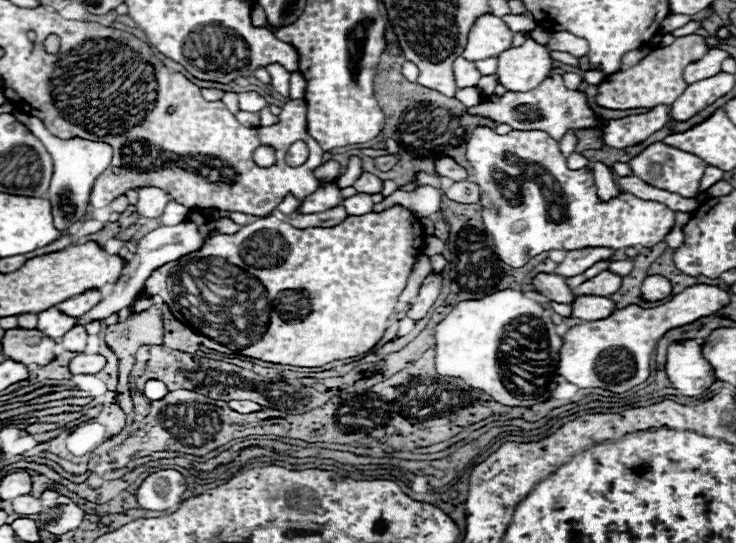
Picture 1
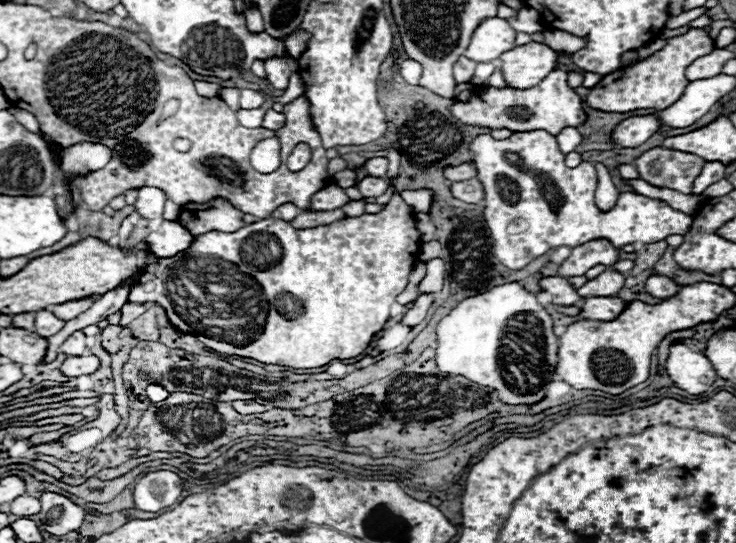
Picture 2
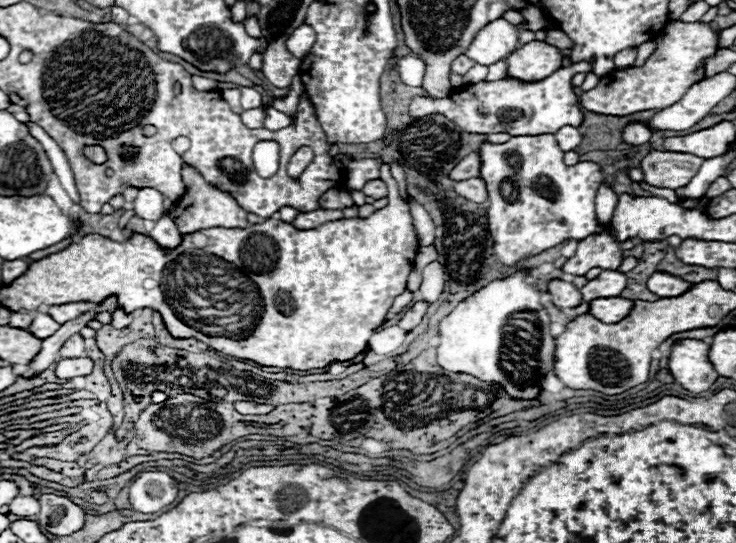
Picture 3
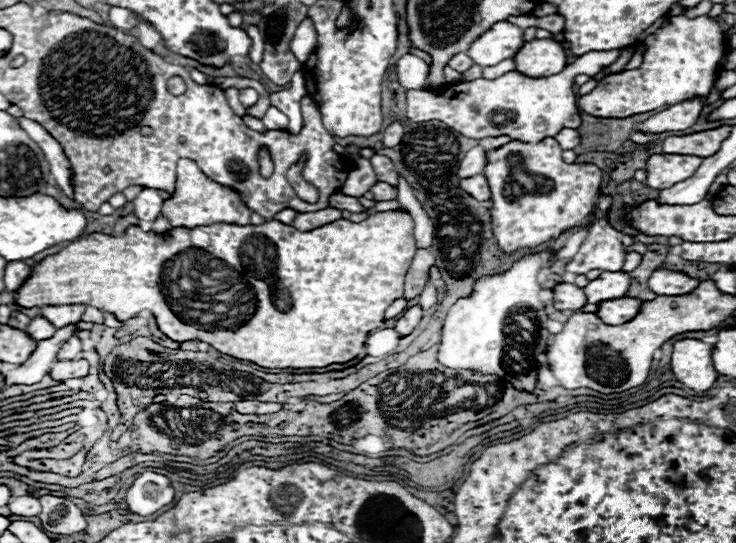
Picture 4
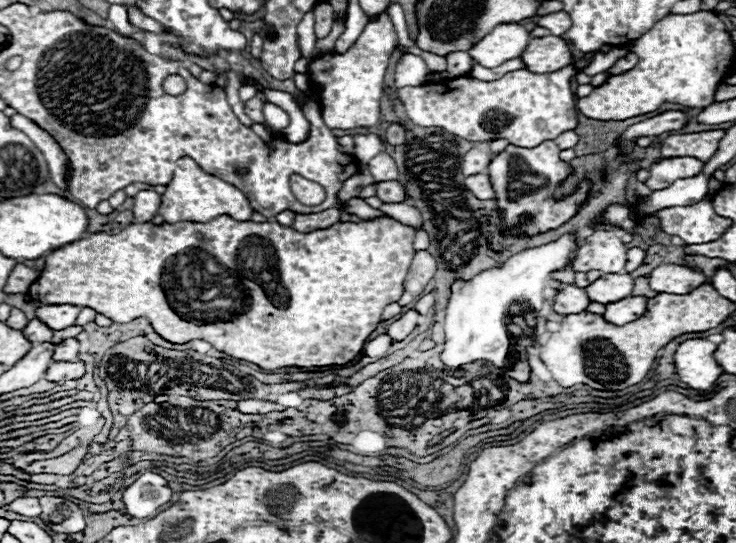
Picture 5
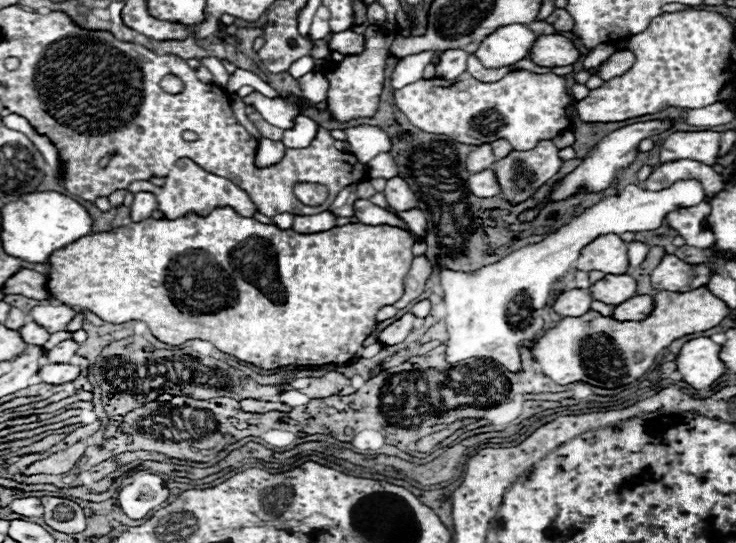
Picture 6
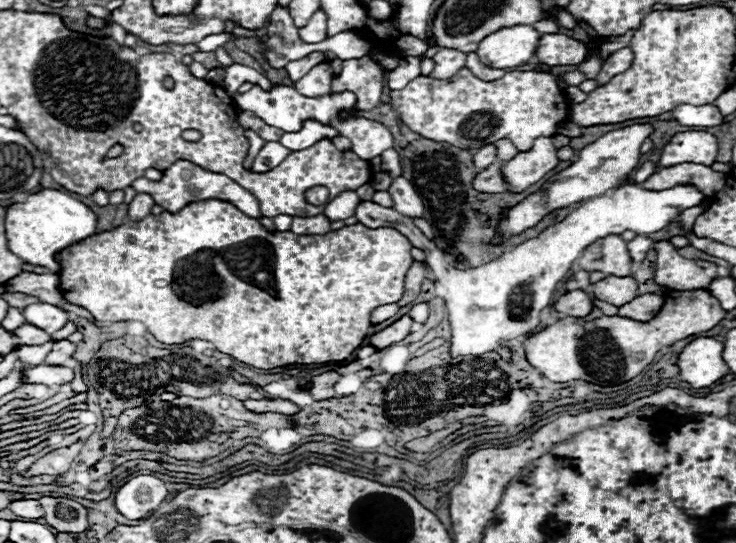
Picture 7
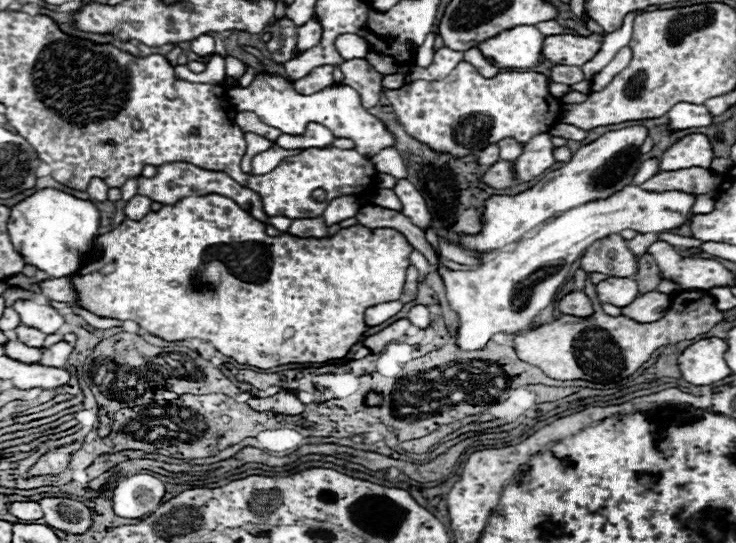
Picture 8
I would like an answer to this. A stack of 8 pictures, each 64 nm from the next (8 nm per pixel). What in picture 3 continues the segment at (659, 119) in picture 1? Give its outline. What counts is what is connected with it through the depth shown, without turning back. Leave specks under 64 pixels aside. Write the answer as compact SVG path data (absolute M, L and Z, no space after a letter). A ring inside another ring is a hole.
M630 124L624 130L624 142L632 144L632 146L646 144L650 140L650 136L652 136L652 130L646 124Z

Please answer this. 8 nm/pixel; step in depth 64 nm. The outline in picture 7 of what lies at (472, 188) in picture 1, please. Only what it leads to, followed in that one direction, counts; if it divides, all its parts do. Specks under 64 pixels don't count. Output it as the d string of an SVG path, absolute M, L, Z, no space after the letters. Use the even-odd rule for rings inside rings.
M498 160L496 164L492 164L492 168L482 170L482 172L476 176L476 180L472 182L474 188L476 188L478 192L506 192L506 190L508 190L508 184L506 184L506 180L504 180L504 176L502 176L502 164L504 164L504 162Z

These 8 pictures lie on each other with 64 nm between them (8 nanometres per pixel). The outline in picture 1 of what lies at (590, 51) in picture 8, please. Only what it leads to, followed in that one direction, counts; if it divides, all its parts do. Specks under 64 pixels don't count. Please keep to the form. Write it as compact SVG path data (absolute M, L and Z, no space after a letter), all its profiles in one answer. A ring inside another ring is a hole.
M521 32L526 42L498 56L498 80L510 92L528 92L552 72L552 59L577 67L579 60L566 52L549 51L534 42L530 32Z

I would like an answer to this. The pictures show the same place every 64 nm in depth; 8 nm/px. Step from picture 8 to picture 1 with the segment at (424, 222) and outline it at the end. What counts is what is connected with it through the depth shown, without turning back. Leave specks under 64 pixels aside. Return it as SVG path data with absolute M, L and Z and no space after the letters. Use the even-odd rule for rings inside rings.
M360 174L360 178L354 182L354 188L360 192L360 194L378 194L382 192L382 180L376 178L374 174Z

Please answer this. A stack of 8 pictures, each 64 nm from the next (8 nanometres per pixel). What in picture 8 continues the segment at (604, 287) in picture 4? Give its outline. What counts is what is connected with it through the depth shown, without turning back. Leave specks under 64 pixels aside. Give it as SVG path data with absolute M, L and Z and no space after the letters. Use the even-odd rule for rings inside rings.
M608 278L596 284L596 292L602 302L624 308L638 296L638 284L632 278Z

